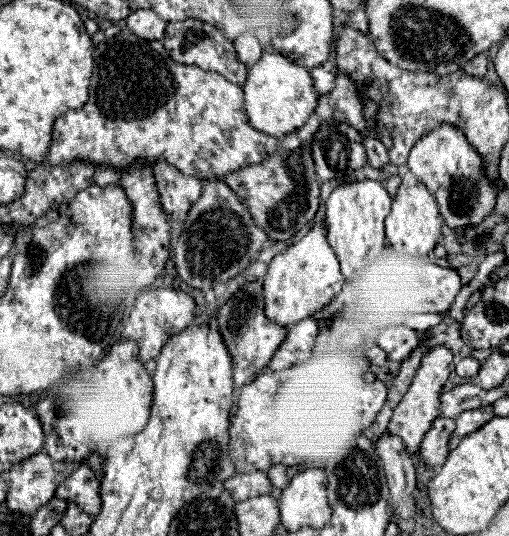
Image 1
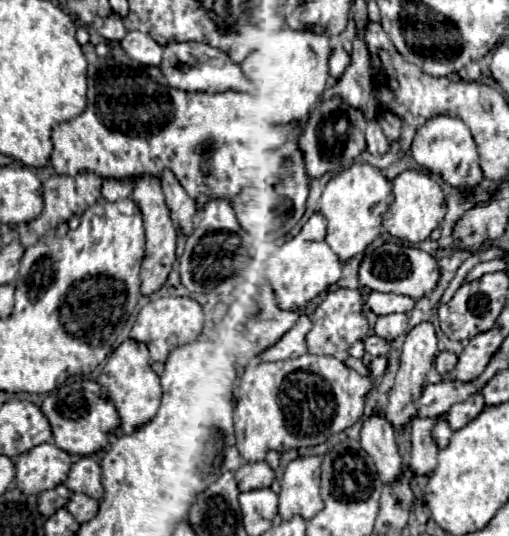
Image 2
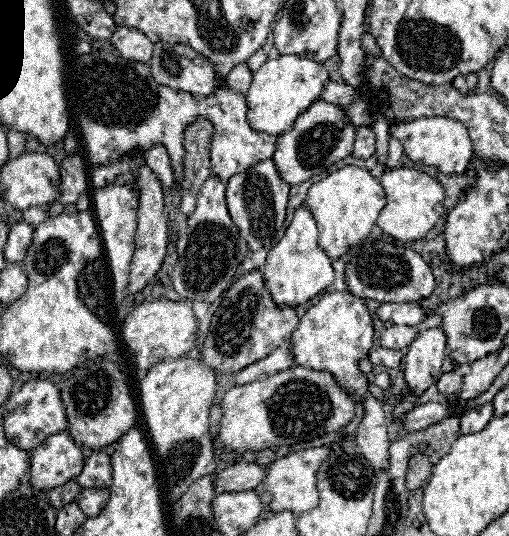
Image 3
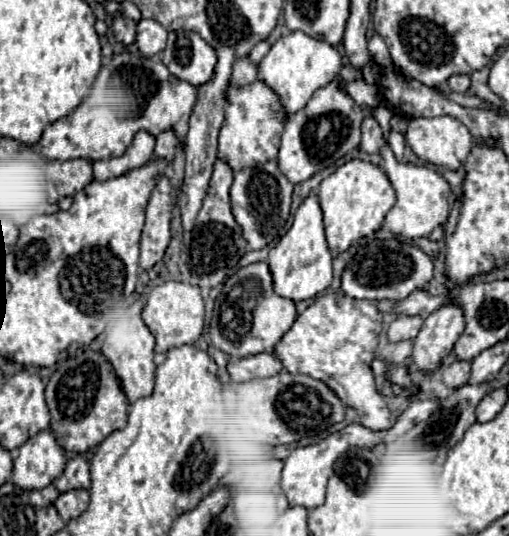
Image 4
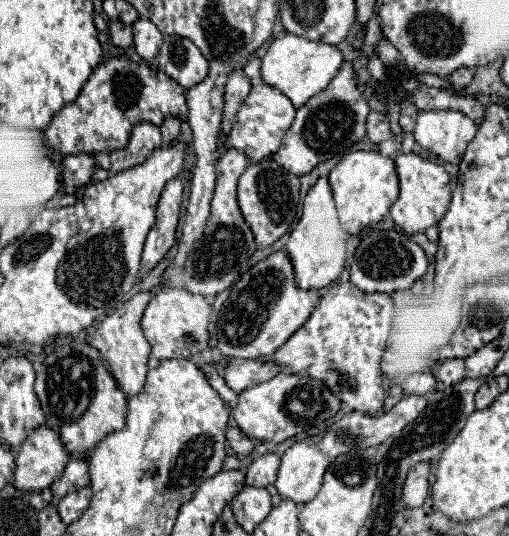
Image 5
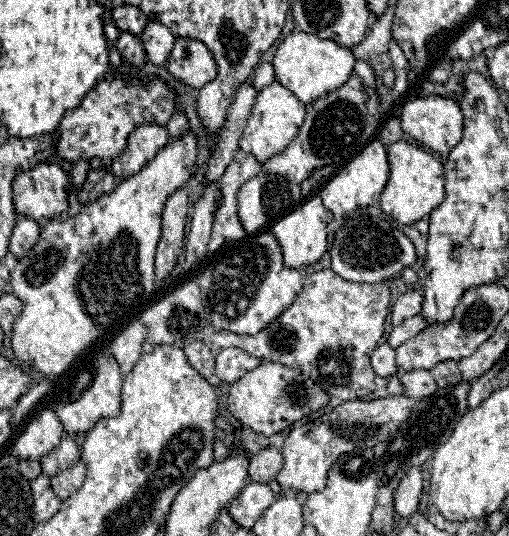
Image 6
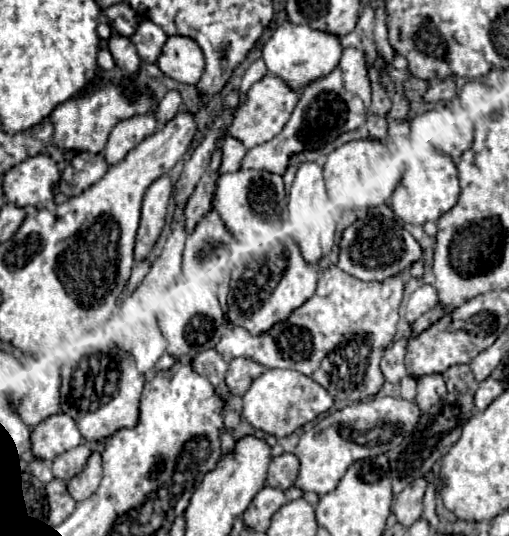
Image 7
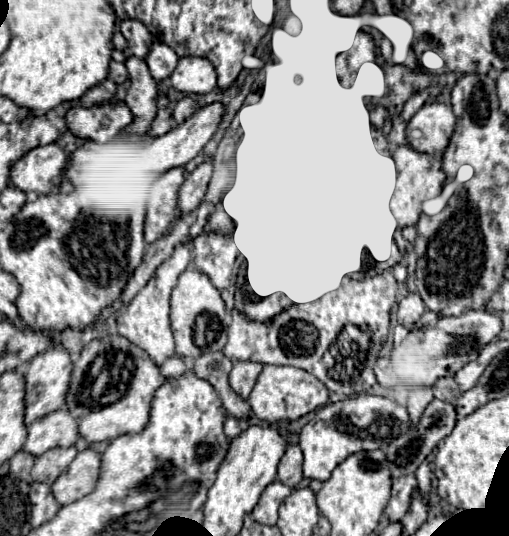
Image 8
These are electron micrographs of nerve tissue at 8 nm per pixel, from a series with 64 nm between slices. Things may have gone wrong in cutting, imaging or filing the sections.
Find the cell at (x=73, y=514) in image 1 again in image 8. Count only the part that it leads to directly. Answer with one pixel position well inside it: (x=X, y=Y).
(x=69, y=488)

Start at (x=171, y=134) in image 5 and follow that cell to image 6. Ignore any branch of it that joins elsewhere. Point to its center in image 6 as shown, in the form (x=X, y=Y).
(x=179, y=125)

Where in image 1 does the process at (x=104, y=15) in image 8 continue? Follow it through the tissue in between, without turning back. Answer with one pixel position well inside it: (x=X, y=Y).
(x=41, y=65)

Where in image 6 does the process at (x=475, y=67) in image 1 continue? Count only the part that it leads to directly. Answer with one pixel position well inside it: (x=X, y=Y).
(x=443, y=72)

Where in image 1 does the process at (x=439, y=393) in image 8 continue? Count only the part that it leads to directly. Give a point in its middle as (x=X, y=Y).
(x=469, y=367)

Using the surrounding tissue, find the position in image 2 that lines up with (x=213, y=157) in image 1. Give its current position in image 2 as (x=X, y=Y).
(x=216, y=182)

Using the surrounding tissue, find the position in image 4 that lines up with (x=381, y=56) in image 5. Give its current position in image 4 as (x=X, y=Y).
(x=377, y=57)

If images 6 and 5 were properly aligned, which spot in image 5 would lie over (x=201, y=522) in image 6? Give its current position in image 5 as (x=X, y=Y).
(x=207, y=526)

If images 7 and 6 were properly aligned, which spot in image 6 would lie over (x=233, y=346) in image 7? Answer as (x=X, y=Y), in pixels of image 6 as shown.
(x=219, y=338)

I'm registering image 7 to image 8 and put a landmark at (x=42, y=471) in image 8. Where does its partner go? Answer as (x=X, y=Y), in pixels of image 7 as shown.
(x=57, y=465)

